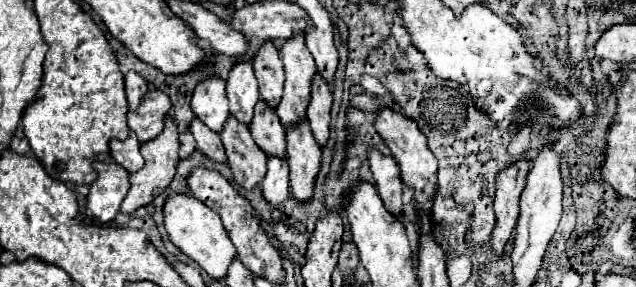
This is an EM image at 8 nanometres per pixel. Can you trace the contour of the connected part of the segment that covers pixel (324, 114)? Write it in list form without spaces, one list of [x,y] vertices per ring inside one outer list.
[[[316,74],[312,82],[312,98],[308,106],[308,122],[310,122],[314,140],[318,142],[320,148],[326,146],[330,136],[330,106],[332,106],[330,86],[328,82],[324,82],[324,78]]]

